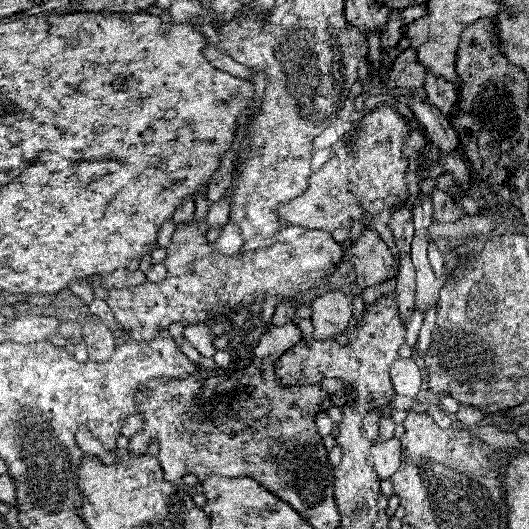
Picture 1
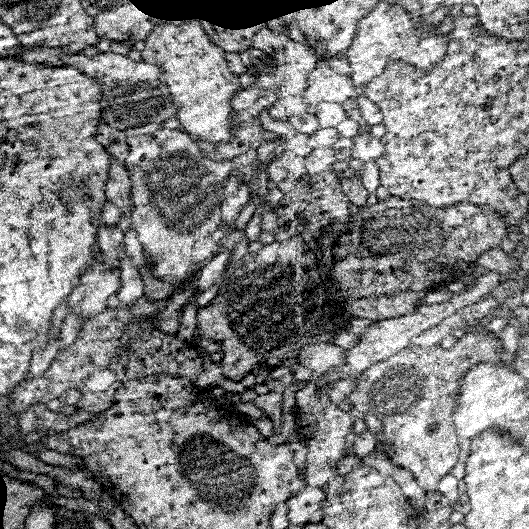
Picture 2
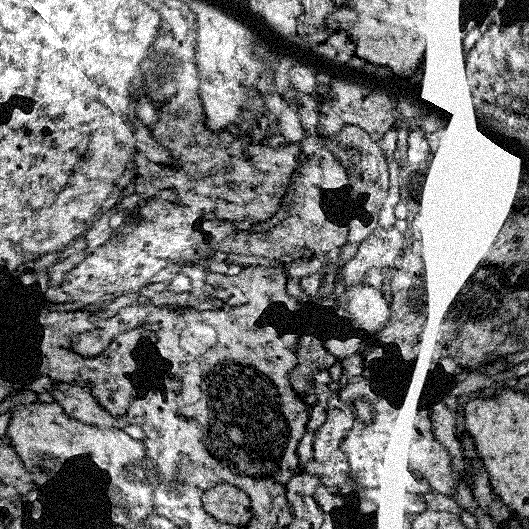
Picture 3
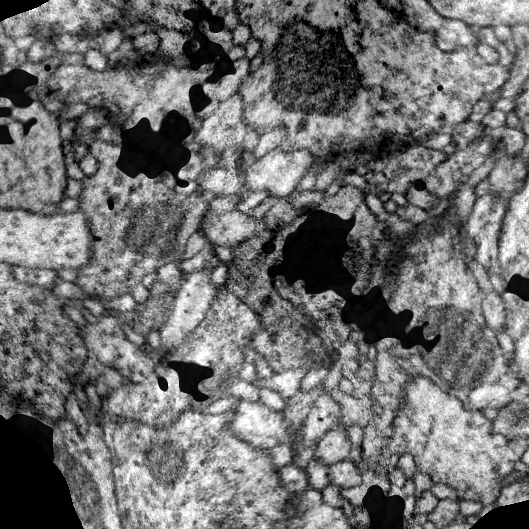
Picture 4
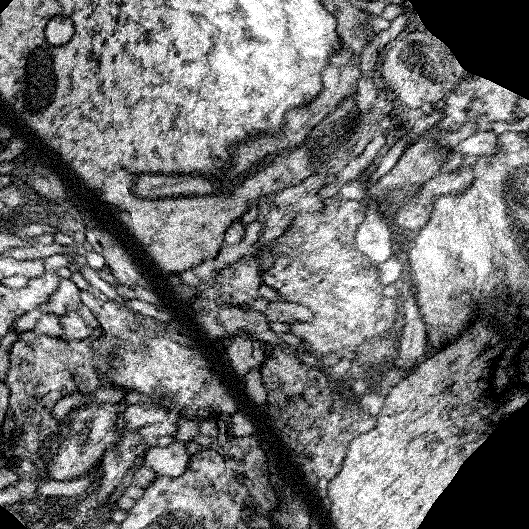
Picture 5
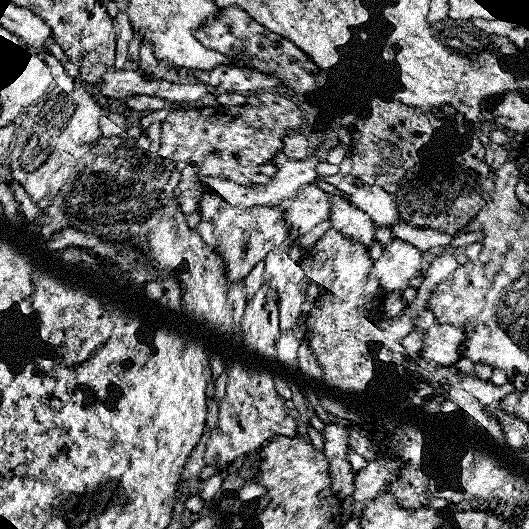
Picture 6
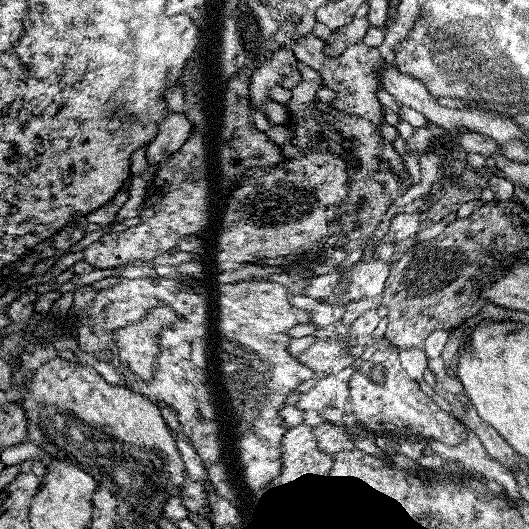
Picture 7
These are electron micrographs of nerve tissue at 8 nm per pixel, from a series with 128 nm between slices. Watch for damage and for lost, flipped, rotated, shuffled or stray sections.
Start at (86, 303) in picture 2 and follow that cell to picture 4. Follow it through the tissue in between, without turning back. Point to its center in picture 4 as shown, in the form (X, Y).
(505, 177)

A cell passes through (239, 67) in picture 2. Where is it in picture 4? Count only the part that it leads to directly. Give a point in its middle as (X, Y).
(440, 492)

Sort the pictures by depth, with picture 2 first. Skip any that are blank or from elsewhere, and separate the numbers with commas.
2, 4, 7, 3, 1, 6, 5

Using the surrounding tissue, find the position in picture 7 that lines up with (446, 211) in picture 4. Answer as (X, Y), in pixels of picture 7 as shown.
(157, 210)

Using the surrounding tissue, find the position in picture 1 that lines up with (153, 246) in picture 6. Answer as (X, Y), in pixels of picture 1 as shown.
(288, 135)

